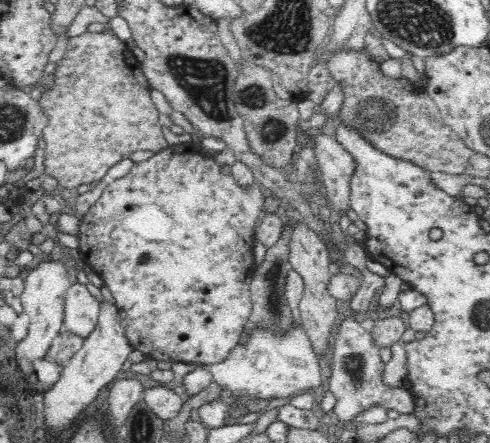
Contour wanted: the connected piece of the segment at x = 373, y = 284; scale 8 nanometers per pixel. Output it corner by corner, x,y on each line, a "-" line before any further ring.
346,241
346,251
344,252
345,259
348,263
353,264
354,268
362,273
362,286
358,292
348,301
349,312
340,323
337,333
332,342
334,343
332,350
332,360
329,373
328,390
336,398
336,404
333,407
338,419
346,424
354,422
362,412
370,410
372,406
379,406
384,410
395,410
400,414
411,412
413,407
413,399
403,387
394,387
388,383
384,383
384,368
385,364
380,359
379,346
374,344
371,333
364,331
360,325
360,318
363,312
368,308
374,292
384,286
380,278
382,276
375,274
367,269
365,260
367,252
364,248

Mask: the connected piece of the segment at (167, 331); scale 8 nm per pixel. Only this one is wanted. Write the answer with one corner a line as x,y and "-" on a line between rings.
193,141
170,145
149,159
134,163
124,177
106,185
100,198
79,222
78,248
85,264
90,266
92,271
99,275
104,280
104,284
108,286
122,314
121,323
125,335
134,349
143,352
148,359
173,363
186,362
186,364
199,364
200,366
220,364
230,356
230,352
238,346
245,324
252,314
250,273
256,264
254,236
257,223
264,214
264,204
266,204
266,196
260,183
255,181
248,188
242,188
232,175
220,172
218,162
212,153
204,149
200,143

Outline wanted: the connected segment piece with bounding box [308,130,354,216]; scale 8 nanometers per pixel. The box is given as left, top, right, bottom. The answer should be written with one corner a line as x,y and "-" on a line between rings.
310,131
314,140
314,152
322,171
322,180
326,186
327,206
338,216
350,212
350,179
354,170
350,153
344,150
334,136
322,132

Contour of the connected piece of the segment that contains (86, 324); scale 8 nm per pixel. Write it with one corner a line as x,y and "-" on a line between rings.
84,284
70,285
65,296
63,324
72,333
85,336
94,328
99,313
99,303

